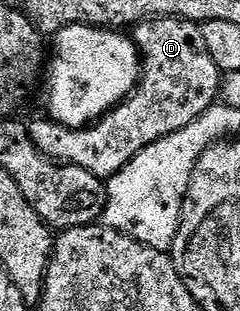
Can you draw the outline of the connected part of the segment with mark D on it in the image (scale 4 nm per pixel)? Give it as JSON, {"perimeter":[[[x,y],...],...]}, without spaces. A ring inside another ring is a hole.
{"perimeter":[[[150,20],[135,27],[130,37],[142,59],[139,89],[144,90],[145,106],[129,96],[105,117],[83,128],[64,126],[48,116],[29,121],[30,140],[34,140],[34,148],[38,148],[42,156],[64,166],[86,168],[86,172],[94,172],[94,176],[107,180],[126,168],[138,152],[170,136],[170,132],[186,128],[189,121],[198,120],[202,112],[217,105],[221,97],[222,71],[214,64],[210,52],[206,52],[206,39],[197,23]]]}

